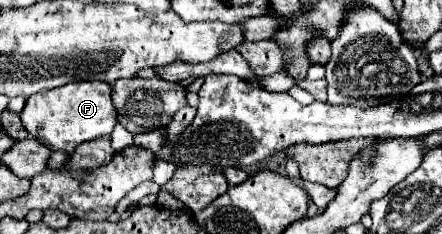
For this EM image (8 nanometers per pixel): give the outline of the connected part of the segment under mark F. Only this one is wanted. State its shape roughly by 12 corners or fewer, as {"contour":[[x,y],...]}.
{"contour":[[71,82],[33,94],[21,122],[69,154],[113,132],[111,86]]}

